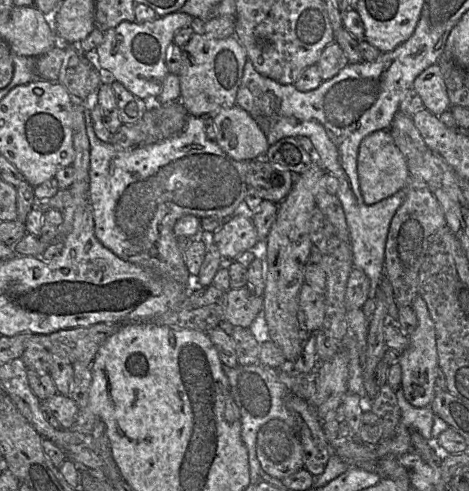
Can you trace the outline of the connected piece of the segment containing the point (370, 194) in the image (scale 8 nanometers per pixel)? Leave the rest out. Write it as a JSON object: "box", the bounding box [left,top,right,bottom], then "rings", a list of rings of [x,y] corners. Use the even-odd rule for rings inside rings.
{"box":[357,130,410,205],"rings":[[[378,130],[367,135],[360,143],[357,157],[360,193],[367,205],[374,205],[406,187],[410,176],[406,158],[396,146],[390,130]]]}

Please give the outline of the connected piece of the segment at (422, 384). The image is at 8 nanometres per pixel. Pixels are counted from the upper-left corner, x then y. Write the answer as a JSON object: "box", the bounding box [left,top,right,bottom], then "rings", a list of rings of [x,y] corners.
{"box":[397,294,438,408],"rings":[[[418,294],[411,305],[414,310],[418,325],[415,331],[408,337],[409,345],[406,350],[399,354],[397,362],[401,366],[402,378],[401,389],[405,399],[414,407],[423,408],[429,406],[434,399],[436,388],[435,378],[438,366],[438,356],[436,347],[436,334],[434,322],[430,316],[426,302]]]}

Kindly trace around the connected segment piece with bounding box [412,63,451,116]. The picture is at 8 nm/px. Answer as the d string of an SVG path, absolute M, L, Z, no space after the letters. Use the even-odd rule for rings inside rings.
M437 63L427 67L415 78L412 89L421 97L424 108L436 116L451 107L442 72Z

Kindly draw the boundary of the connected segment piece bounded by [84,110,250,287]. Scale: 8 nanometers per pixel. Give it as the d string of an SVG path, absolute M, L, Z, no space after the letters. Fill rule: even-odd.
M85 110L84 116L90 145L90 203L95 237L120 259L186 287L190 274L173 232L175 223L186 215L221 220L234 215L246 196L246 174L250 161L232 159L214 140L208 139L204 132L203 117L189 115L183 131L176 137L143 147L116 149L113 144L97 138L90 110Z

